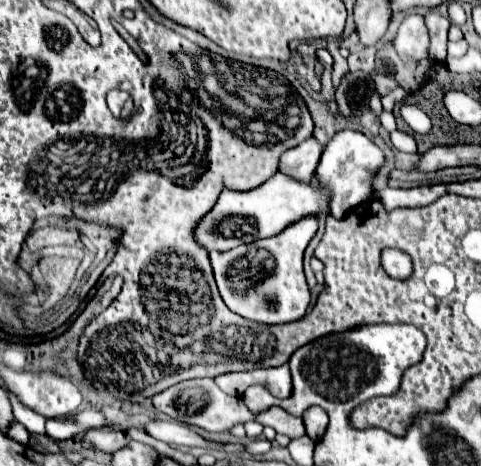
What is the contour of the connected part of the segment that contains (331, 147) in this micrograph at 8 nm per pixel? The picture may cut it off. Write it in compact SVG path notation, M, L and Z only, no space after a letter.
M341 130L333 136L333 140L323 150L319 166L315 170L317 182L325 184L325 188L329 188L331 216L341 220L351 208L359 206L361 202L365 202L373 194L371 192L371 180L373 180L375 170L381 164L383 164L383 152L365 134L353 132L353 130Z

